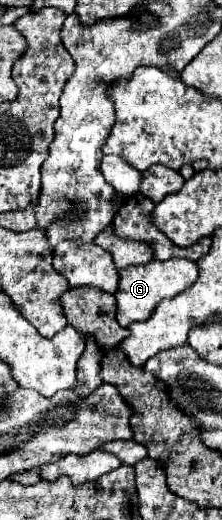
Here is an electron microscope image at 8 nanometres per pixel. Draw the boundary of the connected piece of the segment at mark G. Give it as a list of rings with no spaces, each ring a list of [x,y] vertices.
[[[167,259],[167,261],[149,261],[145,265],[127,267],[119,271],[119,289],[115,293],[117,299],[117,321],[121,327],[127,327],[135,321],[145,321],[157,303],[165,297],[173,297],[185,291],[189,285],[195,283],[199,275],[197,263],[189,259]]]

